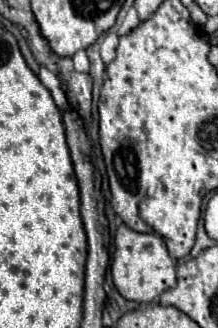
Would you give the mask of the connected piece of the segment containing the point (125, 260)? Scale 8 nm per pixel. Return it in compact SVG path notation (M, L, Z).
M125 224L117 228L115 234L115 254L111 262L111 274L113 274L113 284L119 290L119 294L127 300L133 302L143 302L149 304L155 298L159 298L165 290L173 288L177 284L177 274L175 274L175 262L167 254L167 248L163 240L157 234L141 234Z

